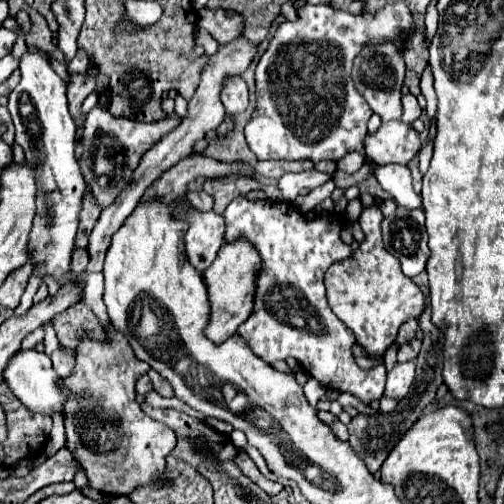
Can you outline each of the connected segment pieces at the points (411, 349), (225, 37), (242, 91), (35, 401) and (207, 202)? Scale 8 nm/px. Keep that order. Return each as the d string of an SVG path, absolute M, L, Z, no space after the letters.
M412 339L408 345L402 345L398 349L398 361L400 363L406 363L406 361L412 361L418 357L418 351L420 351L420 339Z
M200 9L198 27L206 29L220 45L232 43L244 31L244 17L236 11L226 9Z
M232 77L226 81L222 89L222 103L226 107L226 113L236 117L246 111L248 107L248 85L244 83L242 77Z
M34 349L18 351L18 355L14 355L14 359L8 363L4 377L8 381L8 387L14 391L14 395L18 395L18 399L30 411L40 413L40 415L48 415L48 417L52 417L52 413L62 415L62 411L68 403L68 389L60 385L60 377L52 369L52 361L46 353L36 353Z
M190 191L188 193L188 199L190 199L190 203L192 203L192 207L196 209L196 211L212 211L212 207L214 207L214 199L206 193L206 191L200 191L200 193L196 193L196 191Z

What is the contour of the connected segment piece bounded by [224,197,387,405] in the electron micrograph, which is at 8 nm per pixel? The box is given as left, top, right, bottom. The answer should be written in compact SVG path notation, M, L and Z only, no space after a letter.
M246 197L234 199L226 211L226 241L236 237L248 239L262 255L264 269L258 277L256 305L252 315L238 327L238 333L250 343L252 351L266 363L294 357L308 375L318 379L326 389L352 393L362 403L382 397L386 369L379 364L371 369L358 367L352 345L356 337L328 307L322 277L326 269L352 255L350 245L340 239L344 221L336 215L318 215L312 221L284 201L254 203Z

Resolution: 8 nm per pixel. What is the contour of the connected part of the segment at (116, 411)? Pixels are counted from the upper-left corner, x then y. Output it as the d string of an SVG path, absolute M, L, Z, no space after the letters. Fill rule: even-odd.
M112 327L108 331L110 343L98 343L92 339L82 339L78 349L76 349L76 369L68 379L62 379L66 387L70 387L70 407L66 407L66 445L72 449L76 459L86 467L86 477L88 485L92 489L98 489L100 493L106 493L108 497L118 497L118 495L130 495L134 489L142 485L154 485L166 471L166 457L174 449L174 431L166 427L160 421L150 419L142 411L134 409L134 395L132 395L132 385L136 379L144 373L148 373L150 365L146 361L140 361L128 339L122 333L116 333Z

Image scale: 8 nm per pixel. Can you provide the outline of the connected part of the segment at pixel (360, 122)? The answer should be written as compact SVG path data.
M306 3L298 11L296 23L282 23L272 37L266 53L262 55L256 67L256 111L248 121L244 133L250 149L258 159L312 159L314 163L330 159L340 161L346 153L362 151L366 139L366 123L372 115L372 109L356 91L350 79L350 67L364 43L378 43L390 39L400 47L402 31L412 27L412 15L406 3L394 3L382 11L358 17L346 11L334 11L330 5L310 5Z

